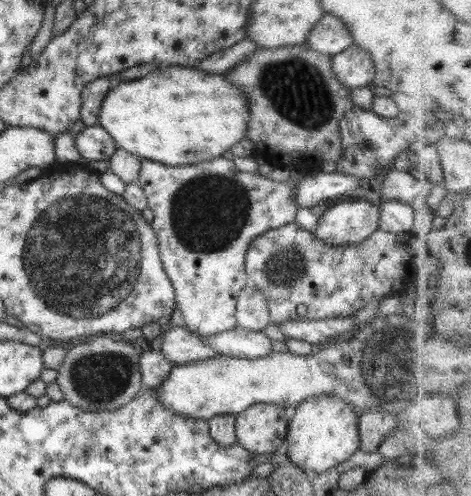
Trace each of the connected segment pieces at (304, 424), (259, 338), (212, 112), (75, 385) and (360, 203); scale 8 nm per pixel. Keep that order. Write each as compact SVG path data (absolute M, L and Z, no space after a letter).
M322 394L312 396L295 407L285 435L288 462L308 475L310 480L347 460L359 446L354 410L342 398Z
M237 326L225 332L197 337L200 337L200 340L216 354L216 357L251 360L267 356L273 350L271 341L261 331L248 331Z
M169 65L138 79L120 82L109 88L99 106L96 123L112 139L116 148L140 159L167 166L192 165L221 156L232 144L239 142L248 121L244 94L222 74L199 72L192 67Z
M103 335L88 344L72 346L65 352L54 380L62 392L62 400L83 412L111 411L127 404L141 390L139 353L131 343L113 342Z
M354 198L329 209L318 209L319 222L313 236L338 247L364 242L378 229L378 208L367 200Z

